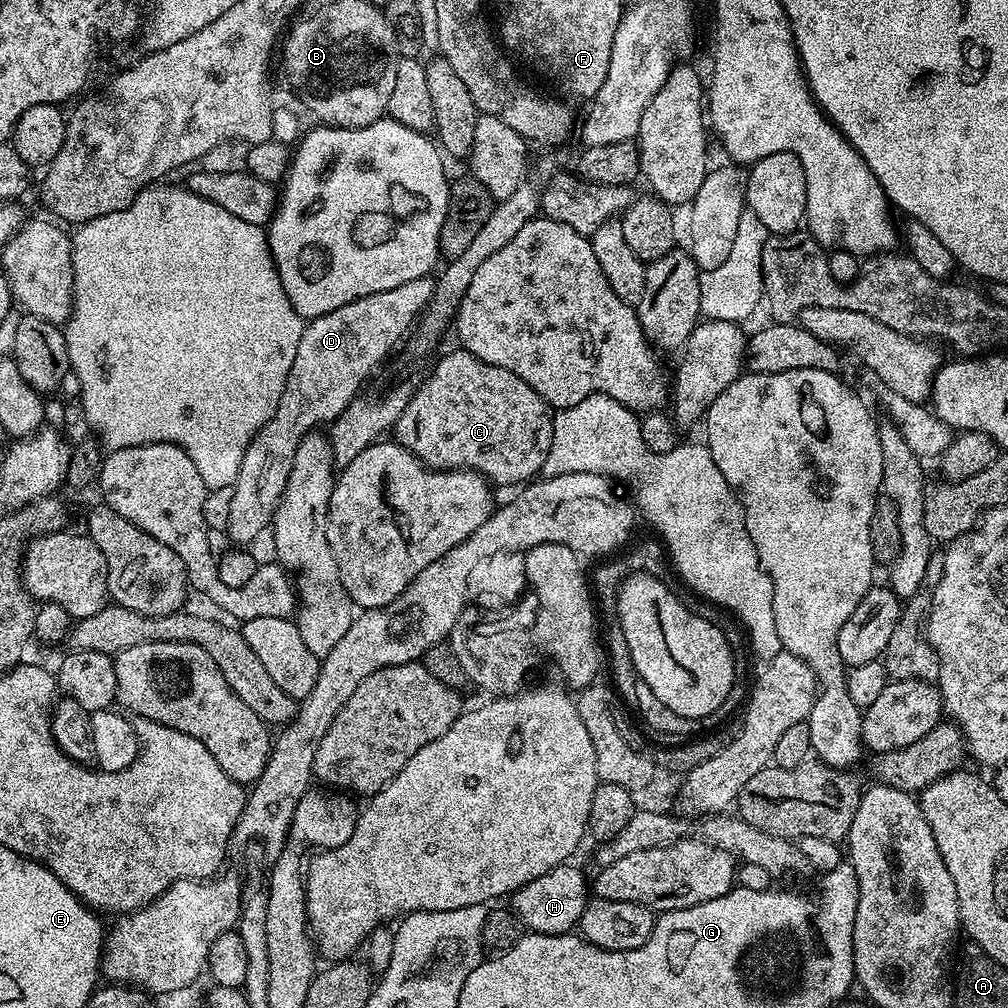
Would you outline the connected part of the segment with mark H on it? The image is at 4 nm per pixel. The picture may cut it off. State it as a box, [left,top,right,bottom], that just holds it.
[510,862,590,936]

